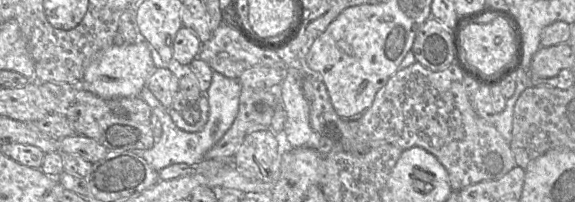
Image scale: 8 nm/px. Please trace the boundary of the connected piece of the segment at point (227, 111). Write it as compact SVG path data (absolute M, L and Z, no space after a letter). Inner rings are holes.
M213 71L211 85L206 91L209 101L209 118L202 130L198 132L185 132L173 122L170 113L160 101L145 86L139 96L151 107L152 113L156 114L162 123L162 135L156 140L154 146L148 150L137 150L134 153L144 158L156 171L173 164L186 163L194 165L200 163L206 153L225 135L232 126L239 110L239 99L242 86L237 79L231 79Z

